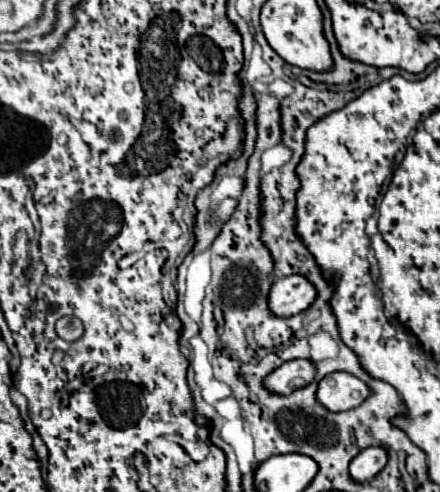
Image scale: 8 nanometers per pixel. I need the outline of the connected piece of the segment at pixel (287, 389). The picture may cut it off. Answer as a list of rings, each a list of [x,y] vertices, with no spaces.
[[[293,359],[283,363],[281,367],[277,367],[267,379],[265,379],[265,387],[281,393],[281,395],[289,395],[295,389],[305,387],[307,383],[313,383],[315,379],[315,365],[309,359]]]

